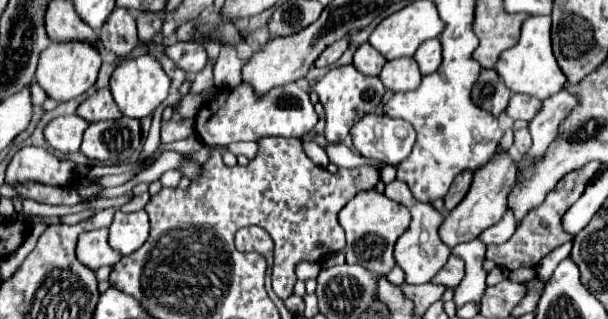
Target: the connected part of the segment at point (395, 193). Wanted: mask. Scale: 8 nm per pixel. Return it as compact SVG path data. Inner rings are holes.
M395 179L395 181L391 181L391 183L387 183L385 185L385 195L387 197L391 197L391 199L395 199L395 201L399 201L399 203L403 203L409 211L411 211L411 225L409 225L409 229L397 239L397 245L395 245L395 259L397 259L397 265L405 271L405 283L411 283L411 285L417 285L417 283L429 283L431 281L431 277L447 263L447 257L449 257L449 253L451 253L451 249L439 239L439 225L443 223L443 215L433 207L433 205L429 205L429 203L419 203L413 195L411 195L411 191L409 191L409 187L407 187L407 183L403 183L403 181L399 181L399 179Z

